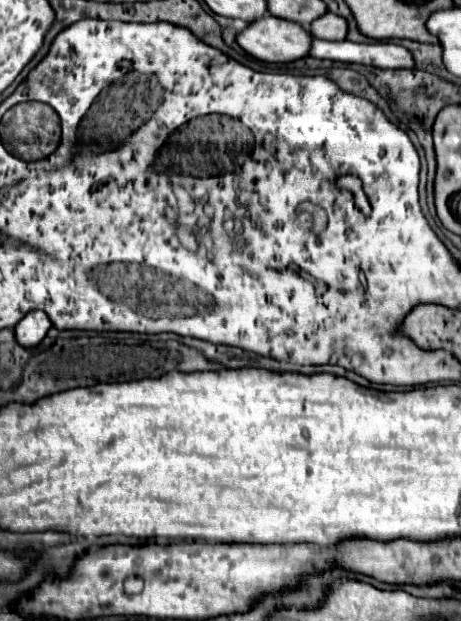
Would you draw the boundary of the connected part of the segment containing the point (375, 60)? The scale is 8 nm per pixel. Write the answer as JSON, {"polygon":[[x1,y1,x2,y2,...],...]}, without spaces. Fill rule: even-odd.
{"polygon":[[314,39,312,57,330,59,342,63,360,63,378,69,412,69,414,57,412,53,396,43,352,43,344,41,324,41]]}

